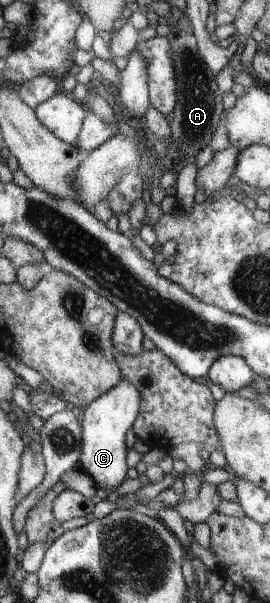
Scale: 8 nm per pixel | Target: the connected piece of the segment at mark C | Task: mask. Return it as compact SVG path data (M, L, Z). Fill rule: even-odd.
M124 378L99 400L88 405L82 415L82 446L78 467L92 477L101 496L113 491L126 479L126 431L135 424L142 409L142 395L135 383Z

